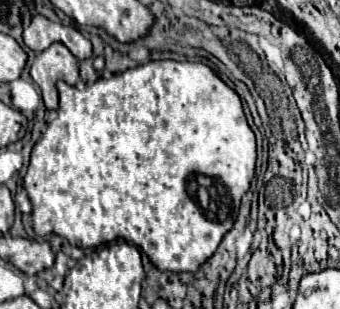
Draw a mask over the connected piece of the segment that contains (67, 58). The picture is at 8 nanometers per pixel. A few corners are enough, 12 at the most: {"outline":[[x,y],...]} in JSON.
{"outline":[[62,43],[36,55],[30,73],[46,109],[58,107],[56,81],[76,85],[76,57]]}

